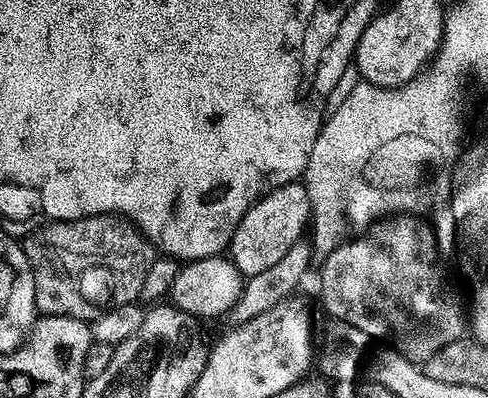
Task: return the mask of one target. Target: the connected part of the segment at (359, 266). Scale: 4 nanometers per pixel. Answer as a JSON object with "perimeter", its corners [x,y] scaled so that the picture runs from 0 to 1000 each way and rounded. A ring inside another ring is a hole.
{"perimeter":[[[805,538],[787,543],[754,565],[752,578],[738,598],[719,598],[697,606],[695,618],[682,623],[660,651],[662,671],[654,678],[654,749],[662,756],[662,769],[680,789],[686,809],[713,809],[719,819],[730,819],[740,834],[748,834],[754,852],[783,854],[787,862],[799,864],[807,879],[822,894],[830,894],[838,907],[852,915],[871,915],[895,884],[904,884],[904,874],[912,874],[916,864],[928,864],[936,852],[951,847],[953,832],[961,819],[961,799],[953,786],[953,749],[932,731],[928,711],[916,701],[916,678],[908,671],[904,631],[900,613],[891,601],[891,580],[881,555],[869,553],[865,545],[846,538]]]}

